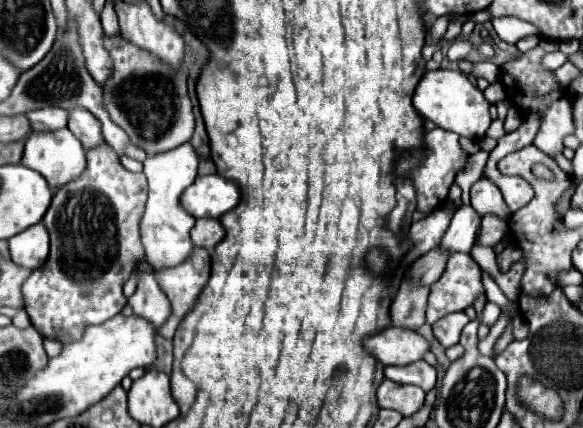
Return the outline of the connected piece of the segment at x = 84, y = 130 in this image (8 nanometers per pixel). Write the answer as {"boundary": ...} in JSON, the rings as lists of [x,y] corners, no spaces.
{"boundary":[[[84,108],[68,110],[68,128],[82,142],[84,150],[90,150],[104,142],[104,136],[100,132],[100,122],[94,118],[94,114],[86,112]]]}

